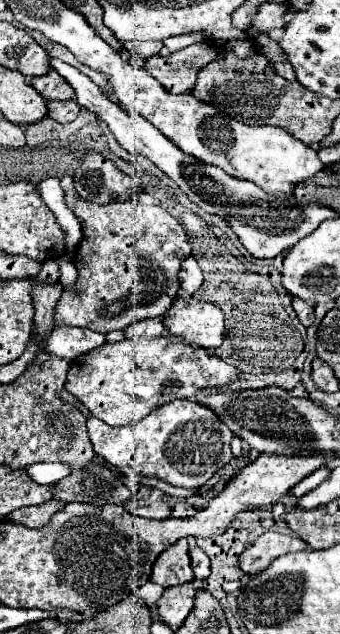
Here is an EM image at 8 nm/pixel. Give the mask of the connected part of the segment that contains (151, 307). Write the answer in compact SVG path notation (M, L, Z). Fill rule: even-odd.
M71 176L61 178L61 188L67 206L71 206L83 226L83 240L75 246L73 258L79 270L77 292L63 292L55 310L55 324L81 326L105 334L165 314L179 290L179 266L191 256L191 246L179 222L161 206L147 206L137 200L111 202L109 206L85 202L75 194Z

